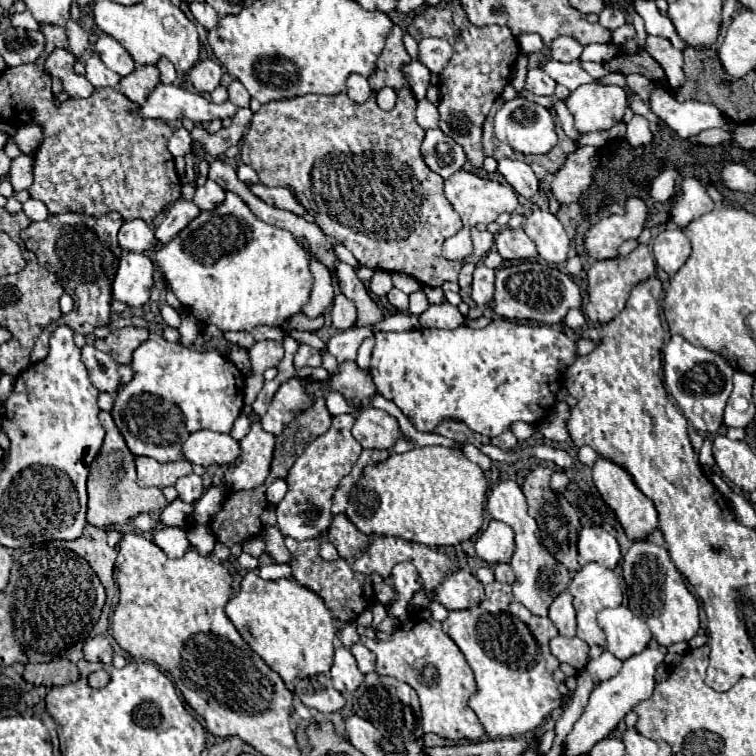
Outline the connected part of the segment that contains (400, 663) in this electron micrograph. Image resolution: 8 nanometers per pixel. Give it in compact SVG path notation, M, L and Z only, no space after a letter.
M427 609L419 611L413 621L405 621L393 633L375 631L375 639L361 637L361 643L371 649L377 657L377 673L393 675L395 679L411 685L421 701L421 727L423 733L437 733L453 743L477 741L485 735L473 709L469 709L467 699L475 693L473 671L449 635L441 631L441 623L431 617Z

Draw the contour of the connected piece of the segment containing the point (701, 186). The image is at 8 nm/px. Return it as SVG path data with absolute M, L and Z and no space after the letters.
M687 177L681 181L681 193L671 207L671 219L679 227L685 227L689 221L713 211L713 207L715 203L707 195L705 183L695 177Z

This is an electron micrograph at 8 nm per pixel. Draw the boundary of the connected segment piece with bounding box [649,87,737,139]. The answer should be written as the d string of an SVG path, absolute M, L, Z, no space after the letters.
M657 87L653 91L649 107L661 121L665 121L671 129L675 129L683 139L699 135L701 131L713 127L727 131L737 127L729 119L725 119L725 115L721 115L721 111L715 105L709 105L709 117L701 117L699 103L677 103L675 95L663 87Z

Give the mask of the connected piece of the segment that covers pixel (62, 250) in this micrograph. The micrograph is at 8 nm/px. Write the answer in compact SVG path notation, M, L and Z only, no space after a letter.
M113 211L99 219L91 219L83 213L59 213L51 215L47 221L31 223L27 229L21 231L21 239L29 251L37 255L41 267L49 269L61 279L65 293L69 293L75 301L71 313L61 315L55 323L47 325L35 341L31 351L31 361L37 363L45 359L49 353L49 335L55 327L67 325L75 333L87 335L93 333L97 327L103 327L111 321L111 285L119 267L121 247L117 245L117 231L123 225L123 217Z

